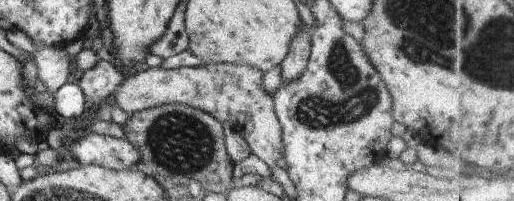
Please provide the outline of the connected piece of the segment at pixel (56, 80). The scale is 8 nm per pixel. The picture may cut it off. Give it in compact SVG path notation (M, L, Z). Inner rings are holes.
M50 47L35 50L33 59L36 65L38 88L53 92L67 79L72 79L70 58L64 47Z

